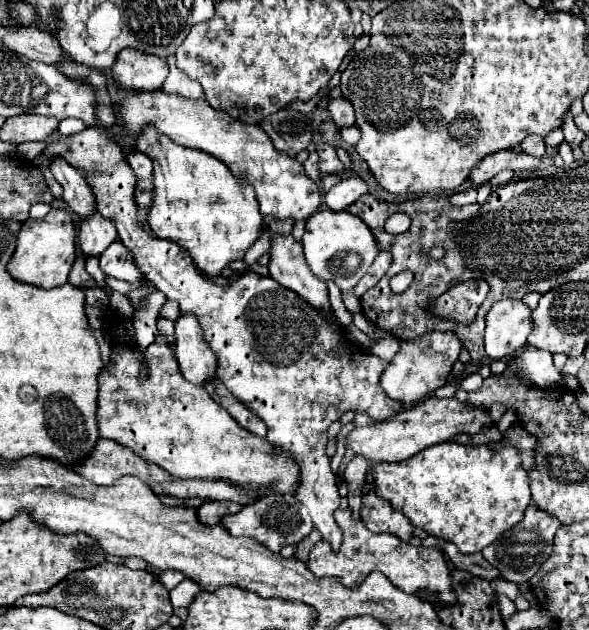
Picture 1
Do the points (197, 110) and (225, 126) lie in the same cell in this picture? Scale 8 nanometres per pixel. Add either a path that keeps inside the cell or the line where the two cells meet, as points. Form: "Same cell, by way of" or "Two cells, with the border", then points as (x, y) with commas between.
Same cell, by way of (211, 123)

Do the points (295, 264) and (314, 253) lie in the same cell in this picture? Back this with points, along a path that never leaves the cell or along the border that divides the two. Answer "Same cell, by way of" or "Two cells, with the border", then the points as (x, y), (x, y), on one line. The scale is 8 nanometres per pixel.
Two cells, with the border (302, 244), (308, 268), (311, 268), (311, 271), (320, 280), (326, 282)

